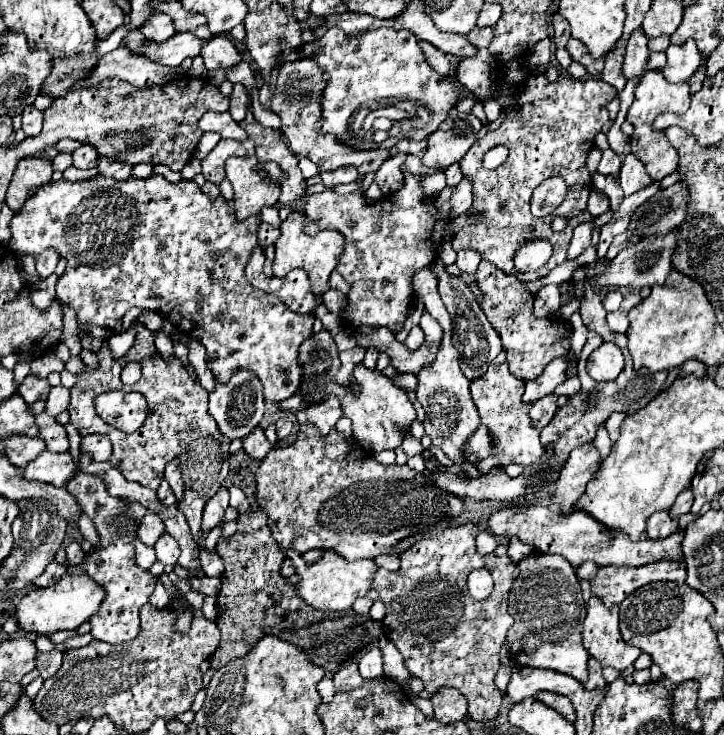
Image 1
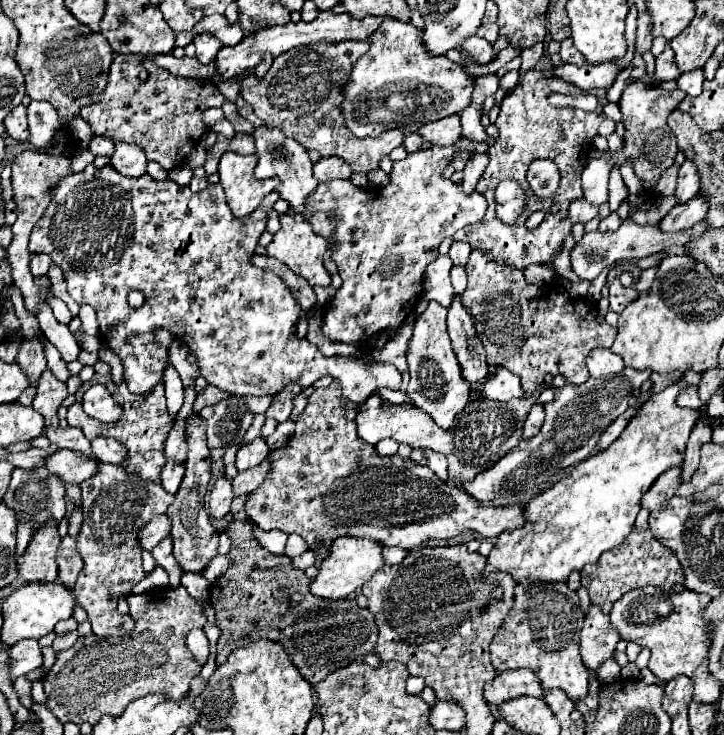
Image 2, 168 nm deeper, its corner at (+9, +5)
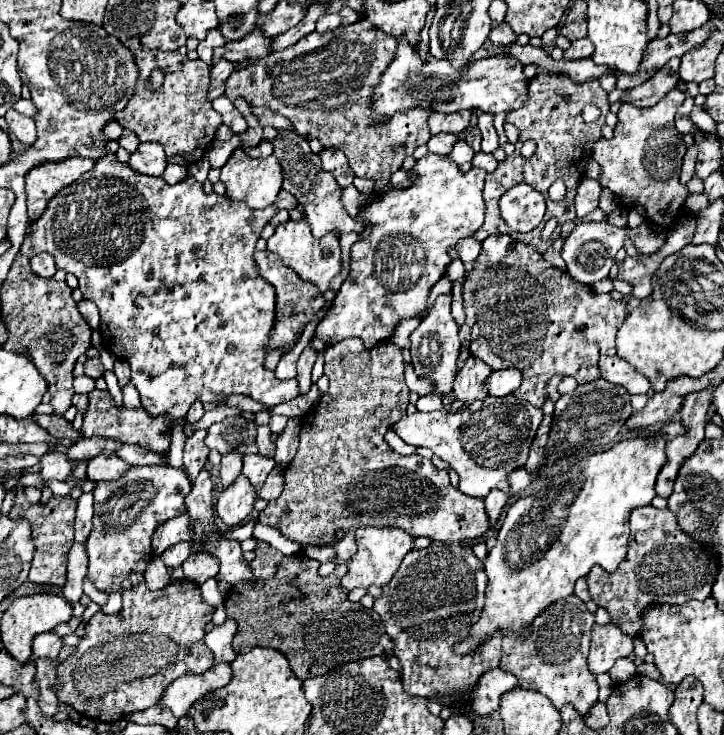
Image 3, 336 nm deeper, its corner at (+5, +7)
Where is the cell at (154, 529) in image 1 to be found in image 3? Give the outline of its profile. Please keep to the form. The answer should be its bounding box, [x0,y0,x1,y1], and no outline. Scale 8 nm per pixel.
[152,514,192,556]

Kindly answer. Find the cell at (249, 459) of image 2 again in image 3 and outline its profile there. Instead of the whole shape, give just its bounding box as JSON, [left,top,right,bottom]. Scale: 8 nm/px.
[242,454,276,488]

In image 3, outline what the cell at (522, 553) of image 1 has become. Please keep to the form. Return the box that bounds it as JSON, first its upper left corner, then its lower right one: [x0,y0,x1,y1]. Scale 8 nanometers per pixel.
[454,434,666,654]

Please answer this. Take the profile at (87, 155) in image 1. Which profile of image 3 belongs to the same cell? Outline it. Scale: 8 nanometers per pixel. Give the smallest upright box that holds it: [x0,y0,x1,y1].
[120,130,140,152]

